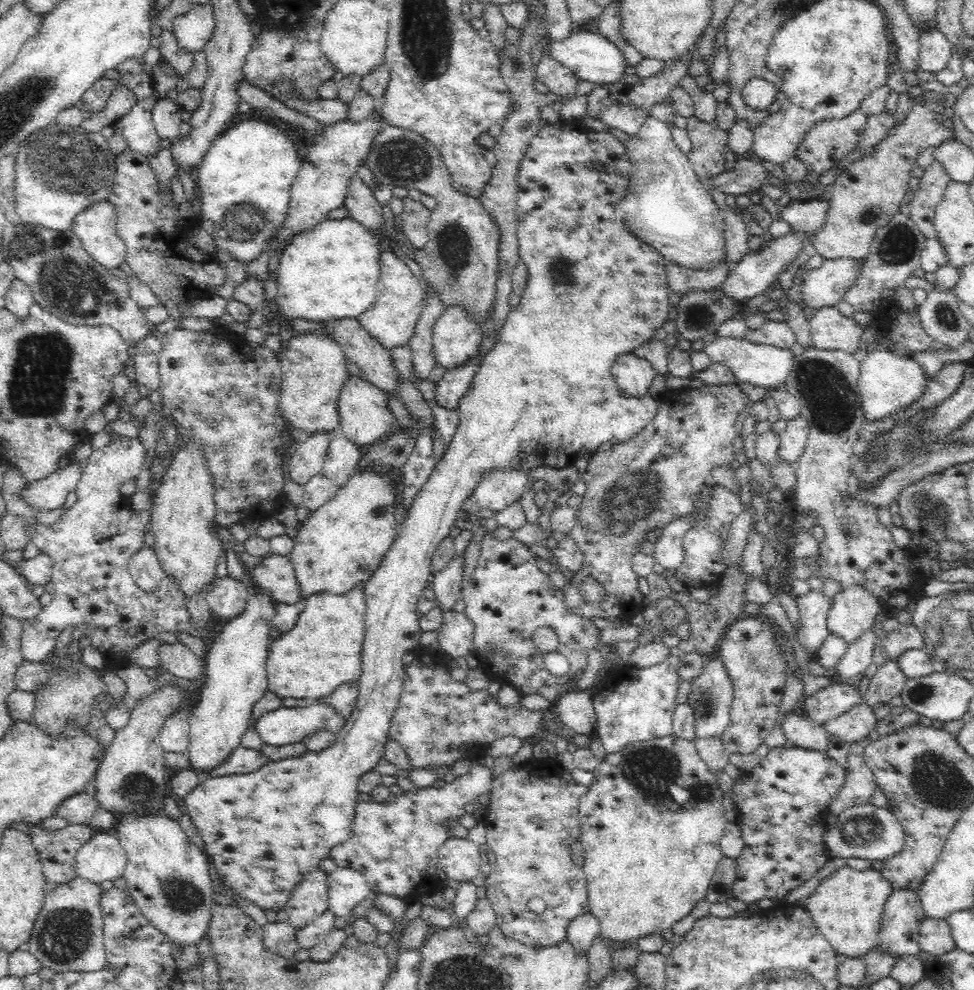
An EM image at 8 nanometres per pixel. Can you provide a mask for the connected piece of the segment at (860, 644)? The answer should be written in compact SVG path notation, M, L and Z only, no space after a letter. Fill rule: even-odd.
M873 627L858 635L849 645L843 658L835 668L837 677L842 680L850 680L863 674L872 662L872 656L876 652L878 634Z

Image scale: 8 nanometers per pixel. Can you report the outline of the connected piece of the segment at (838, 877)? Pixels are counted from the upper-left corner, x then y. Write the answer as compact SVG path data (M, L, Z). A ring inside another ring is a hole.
M846 865L824 878L814 892L803 900L803 908L809 912L818 931L829 941L837 953L849 957L861 957L875 948L882 926L882 912L884 912L886 900L890 898L892 892L894 892L893 885L879 870L870 867L858 871Z

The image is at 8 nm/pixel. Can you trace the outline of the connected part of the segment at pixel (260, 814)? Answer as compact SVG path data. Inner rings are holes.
M562 120L552 125L544 125L540 132L530 139L526 154L522 158L522 162L520 162L517 179L518 250L519 257L522 257L526 265L528 265L528 282L526 288L522 291L522 296L519 298L520 303L506 317L496 344L480 360L476 372L471 376L467 391L459 398L455 408L456 414L458 414L458 426L456 426L456 430L454 430L454 434L450 438L450 444L445 446L444 456L434 465L430 476L412 499L412 504L408 508L404 522L400 524L402 532L398 534L395 542L386 552L380 567L364 583L367 610L365 613L366 632L362 648L361 677L359 678L360 684L358 684L360 692L358 692L356 706L350 718L347 718L344 728L338 732L336 740L326 750L320 752L306 751L300 757L286 757L279 761L269 761L251 773L239 773L238 775L216 778L209 777L185 796L184 802L188 809L189 817L198 830L200 840L204 842L204 854L208 856L207 860L210 860L210 864L218 872L219 880L237 898L242 898L242 900L258 906L264 912L278 912L278 910L285 908L292 891L302 882L304 876L318 869L320 860L329 858L330 851L335 846L344 844L349 839L352 820L358 804L358 781L366 772L376 769L380 758L384 756L386 742L391 738L389 735L391 718L394 714L405 676L405 665L402 664L402 658L406 652L412 652L414 649L419 648L422 631L419 628L420 616L417 614L416 608L418 598L423 595L423 590L434 576L431 568L432 558L442 540L449 538L450 528L459 519L458 512L462 510L462 504L468 502L470 496L473 496L476 486L486 476L490 476L490 470L491 472L514 470L527 475L532 470L540 468L540 466L542 468L555 468L556 470L570 468L578 460L582 460L582 458L586 458L590 454L593 455L604 442L621 442L632 438L646 426L649 420L654 418L657 412L657 400L652 398L650 394L646 393L640 398L624 397L611 377L611 368L616 357L622 354L630 354L634 348L638 348L638 346L642 346L642 344L654 338L656 331L663 328L664 323L668 320L668 312L670 312L671 305L667 282L668 276L666 276L668 265L666 257L658 252L654 245L642 241L640 237L634 236L626 228L626 216L628 214L620 208L620 202L626 200L632 192L631 185L634 178L638 178L634 163L628 159L628 153L626 152L628 152L628 147L624 145L624 141L620 141L616 136L609 134L608 130L594 132L594 130L588 130L584 126L576 126L576 122L568 124L568 122L562 122Z

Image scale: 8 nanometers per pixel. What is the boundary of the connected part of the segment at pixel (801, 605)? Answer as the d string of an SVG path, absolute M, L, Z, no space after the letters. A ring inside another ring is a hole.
M812 590L795 598L799 611L799 626L794 627L798 642L804 650L814 654L831 633L828 630L828 614L834 607L835 598L826 596L823 590Z

